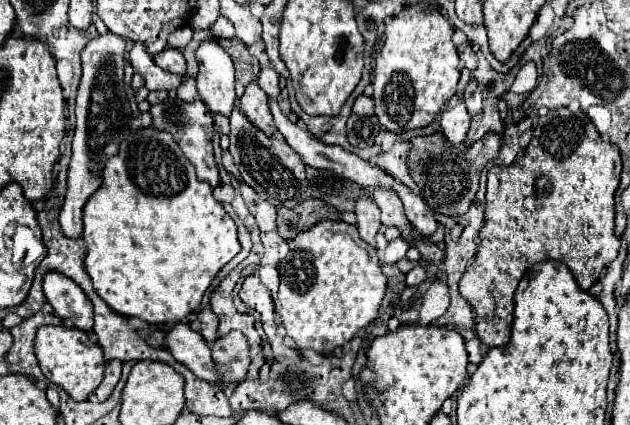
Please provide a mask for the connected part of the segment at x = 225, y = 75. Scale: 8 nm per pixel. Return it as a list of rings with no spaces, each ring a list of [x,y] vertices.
[[[205,40],[195,50],[195,58],[199,62],[197,90],[201,100],[209,110],[229,116],[237,98],[231,56],[215,40]]]

